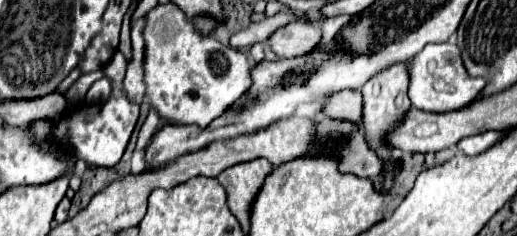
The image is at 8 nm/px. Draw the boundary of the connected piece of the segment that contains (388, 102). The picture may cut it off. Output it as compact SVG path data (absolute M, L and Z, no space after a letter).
M394 63L392 67L386 67L384 71L378 71L364 85L362 97L364 97L364 127L366 127L366 135L368 135L368 145L372 149L376 149L378 155L384 159L384 163L386 163L384 175L388 179L392 179L398 173L398 163L390 157L386 145L382 143L382 135L404 117L408 107L412 107L412 103L408 99L408 63Z

